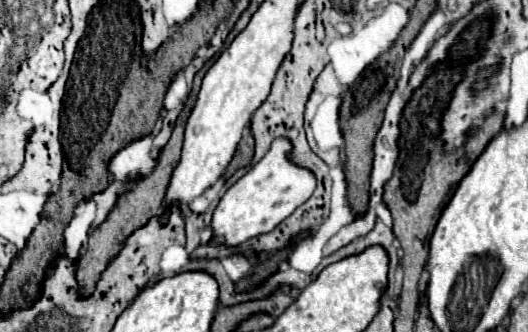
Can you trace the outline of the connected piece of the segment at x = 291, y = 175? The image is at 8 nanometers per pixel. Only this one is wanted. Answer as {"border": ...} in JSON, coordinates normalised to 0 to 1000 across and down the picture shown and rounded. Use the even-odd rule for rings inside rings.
{"border":[[[521,419],[506,467],[479,497],[438,569],[426,575],[396,678],[403,720],[419,720],[426,744],[449,744],[479,714],[509,702],[593,587],[600,551],[593,521],[555,497],[544,473],[547,455],[551,431],[544,419]]]}

